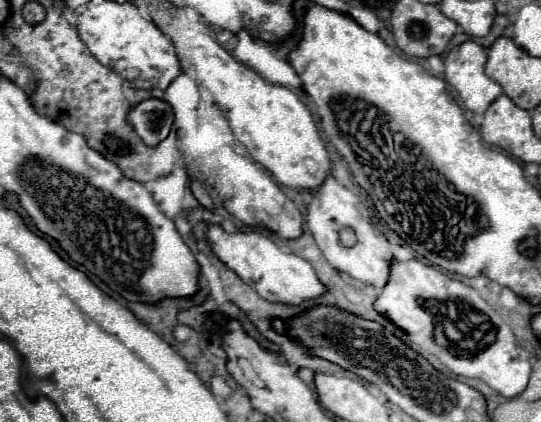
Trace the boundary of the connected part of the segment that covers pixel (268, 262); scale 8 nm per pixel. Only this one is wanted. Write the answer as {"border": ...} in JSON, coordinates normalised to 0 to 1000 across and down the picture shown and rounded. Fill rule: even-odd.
{"border":[[[405,528],[383,533],[383,571],[390,595],[442,652],[460,680],[468,680],[482,704],[519,718],[556,718],[564,709],[590,704],[601,694],[597,671],[586,661],[582,637],[545,600],[527,600],[516,581],[508,581],[494,557],[479,547],[434,547],[420,552]]]}

